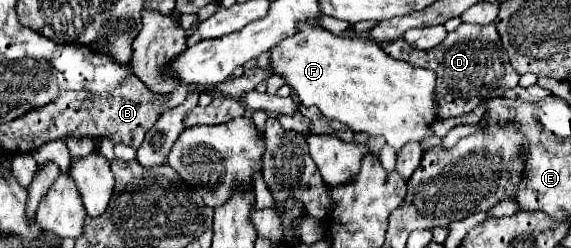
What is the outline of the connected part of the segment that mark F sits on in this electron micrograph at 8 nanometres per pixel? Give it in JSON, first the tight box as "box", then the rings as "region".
{"box":[269,23,437,149],"region":[[[301,23],[295,35],[287,37],[285,43],[275,45],[269,53],[273,75],[283,77],[285,85],[297,93],[305,107],[317,107],[321,115],[347,125],[353,133],[367,133],[371,137],[383,135],[393,149],[401,149],[409,141],[421,141],[425,135],[431,135],[429,125],[437,119],[437,105],[433,101],[435,73],[389,57],[373,39],[335,37],[321,27]]]}

